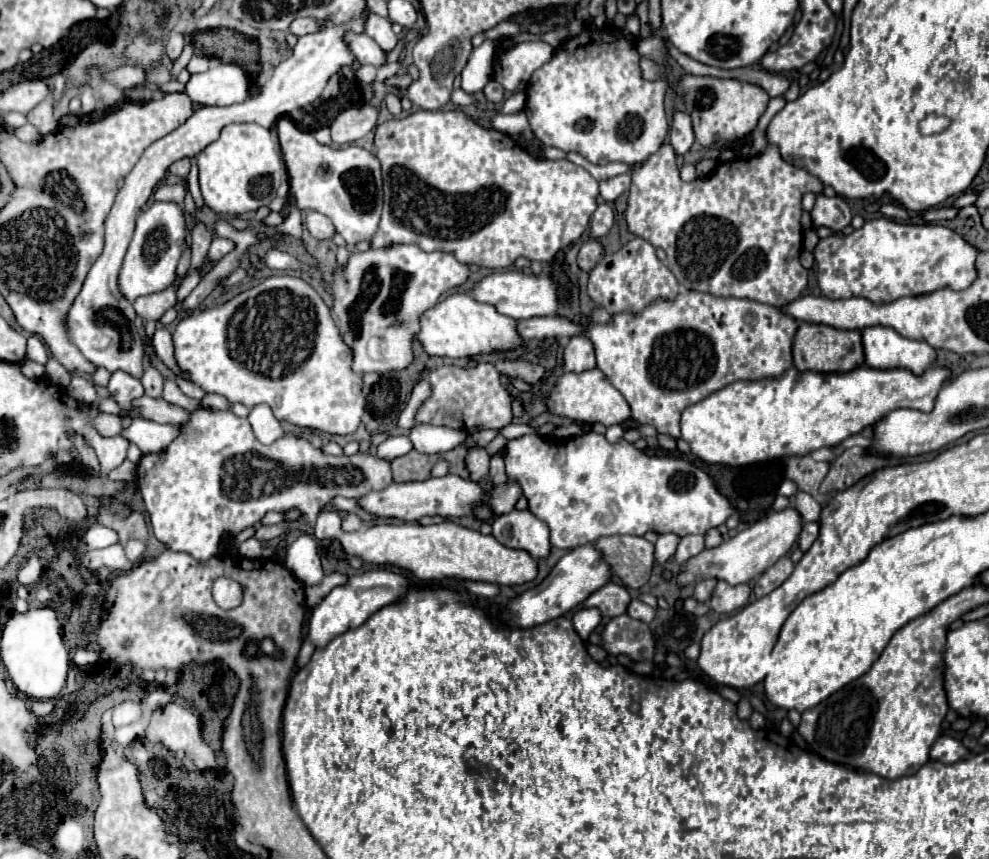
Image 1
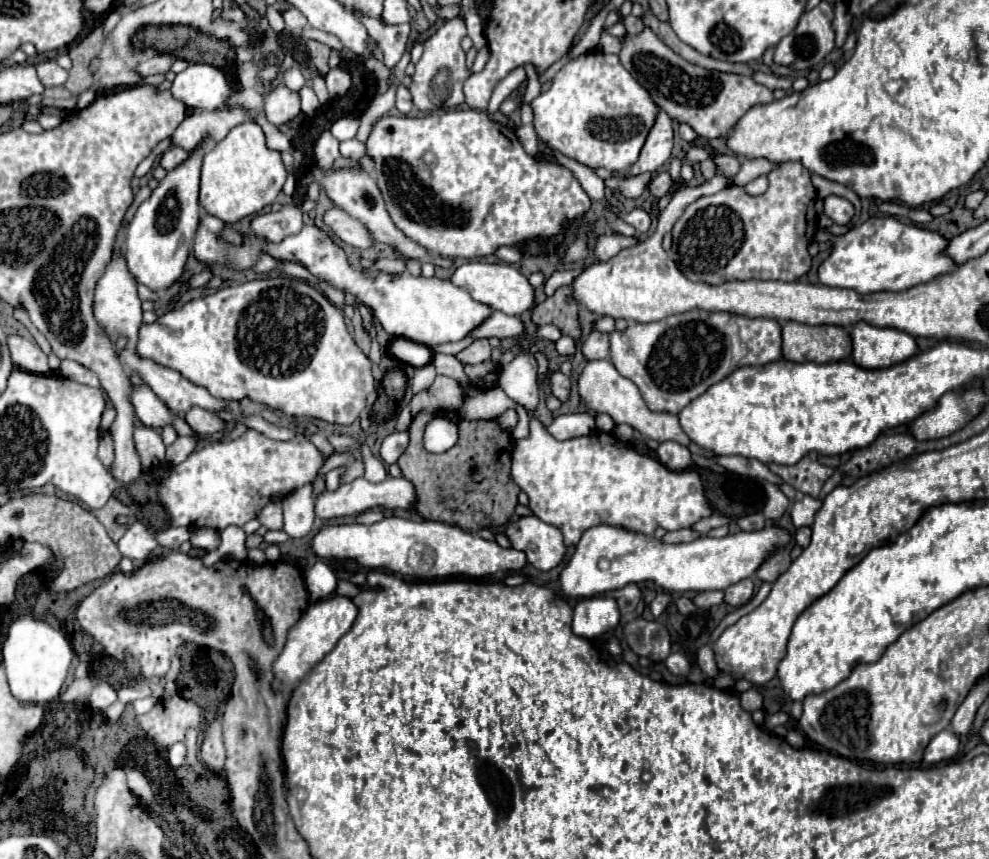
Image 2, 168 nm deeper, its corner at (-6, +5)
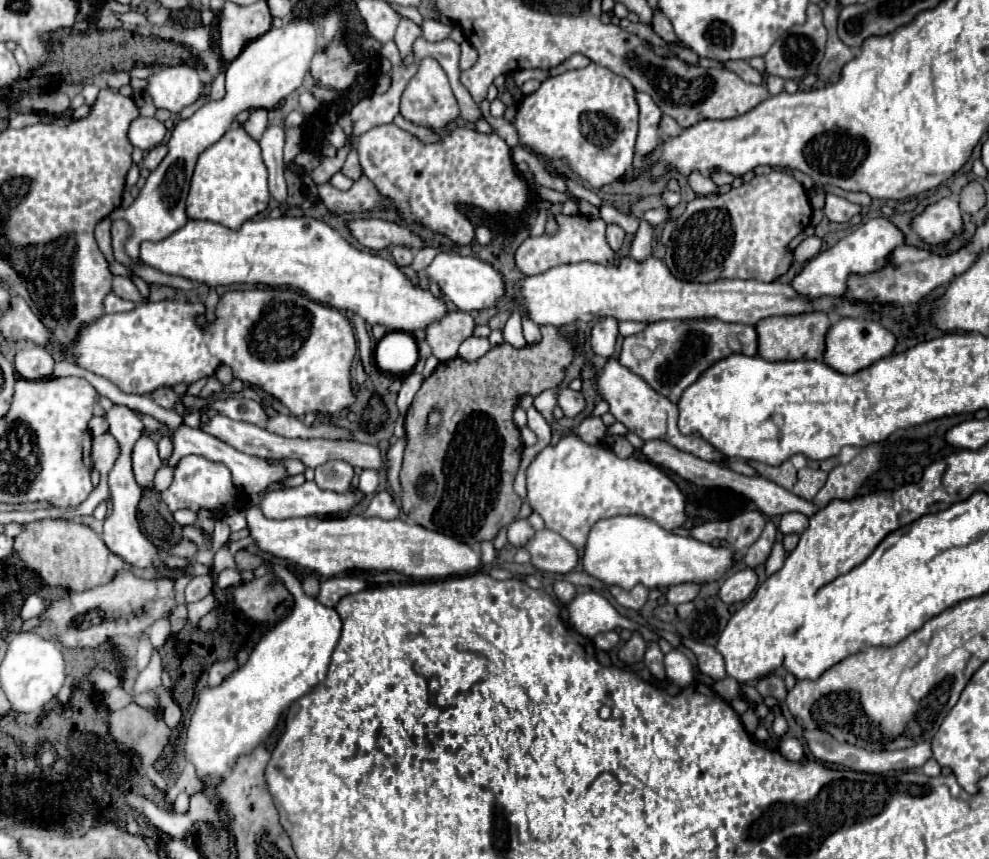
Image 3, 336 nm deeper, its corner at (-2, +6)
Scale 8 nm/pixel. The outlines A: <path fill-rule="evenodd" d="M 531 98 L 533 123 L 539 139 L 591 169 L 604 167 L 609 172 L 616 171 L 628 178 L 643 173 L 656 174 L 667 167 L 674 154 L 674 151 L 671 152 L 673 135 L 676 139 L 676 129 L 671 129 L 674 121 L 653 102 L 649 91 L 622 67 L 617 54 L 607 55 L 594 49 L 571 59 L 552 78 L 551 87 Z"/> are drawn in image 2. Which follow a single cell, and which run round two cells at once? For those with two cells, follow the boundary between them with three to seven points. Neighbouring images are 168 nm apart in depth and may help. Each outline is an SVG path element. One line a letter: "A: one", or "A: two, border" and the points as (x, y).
A: two, border (661, 111), (656, 115), (652, 127), (640, 148), (637, 159), (622, 173)

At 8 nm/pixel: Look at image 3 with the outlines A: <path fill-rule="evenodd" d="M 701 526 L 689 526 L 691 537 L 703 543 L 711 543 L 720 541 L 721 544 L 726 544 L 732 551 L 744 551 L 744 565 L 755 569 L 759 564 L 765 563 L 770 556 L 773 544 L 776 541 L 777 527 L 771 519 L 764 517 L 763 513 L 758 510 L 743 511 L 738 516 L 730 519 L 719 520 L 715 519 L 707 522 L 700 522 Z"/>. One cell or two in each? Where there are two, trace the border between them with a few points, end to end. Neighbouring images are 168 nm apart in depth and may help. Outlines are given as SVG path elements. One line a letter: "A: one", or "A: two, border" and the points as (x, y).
A: two, border (767, 519), (760, 536), (745, 552)

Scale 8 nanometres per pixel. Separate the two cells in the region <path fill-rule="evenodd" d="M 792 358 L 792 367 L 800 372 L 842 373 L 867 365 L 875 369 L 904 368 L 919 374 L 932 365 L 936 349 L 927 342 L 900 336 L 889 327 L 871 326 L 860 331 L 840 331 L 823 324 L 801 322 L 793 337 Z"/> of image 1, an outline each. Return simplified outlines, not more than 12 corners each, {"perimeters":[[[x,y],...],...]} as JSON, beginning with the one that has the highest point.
{"perimeters":[[[801,322],[792,367],[850,372],[864,365],[861,331]],[[893,328],[860,331],[864,365],[919,374],[936,359],[927,342]]]}

